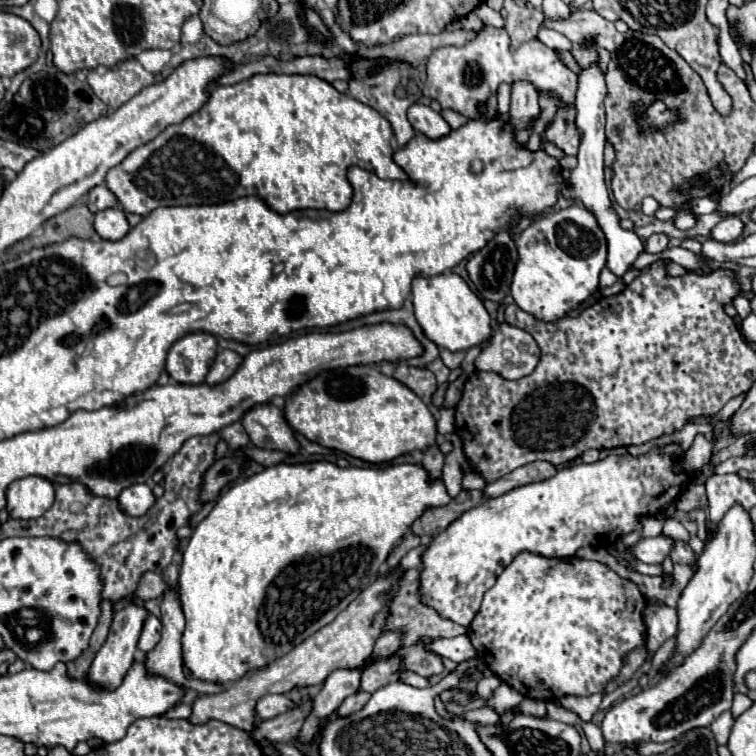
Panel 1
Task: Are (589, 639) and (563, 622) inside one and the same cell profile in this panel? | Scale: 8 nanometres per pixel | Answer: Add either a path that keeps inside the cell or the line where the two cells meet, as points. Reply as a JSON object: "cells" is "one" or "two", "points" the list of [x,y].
{"cells":"one","points":[[575,633]]}

